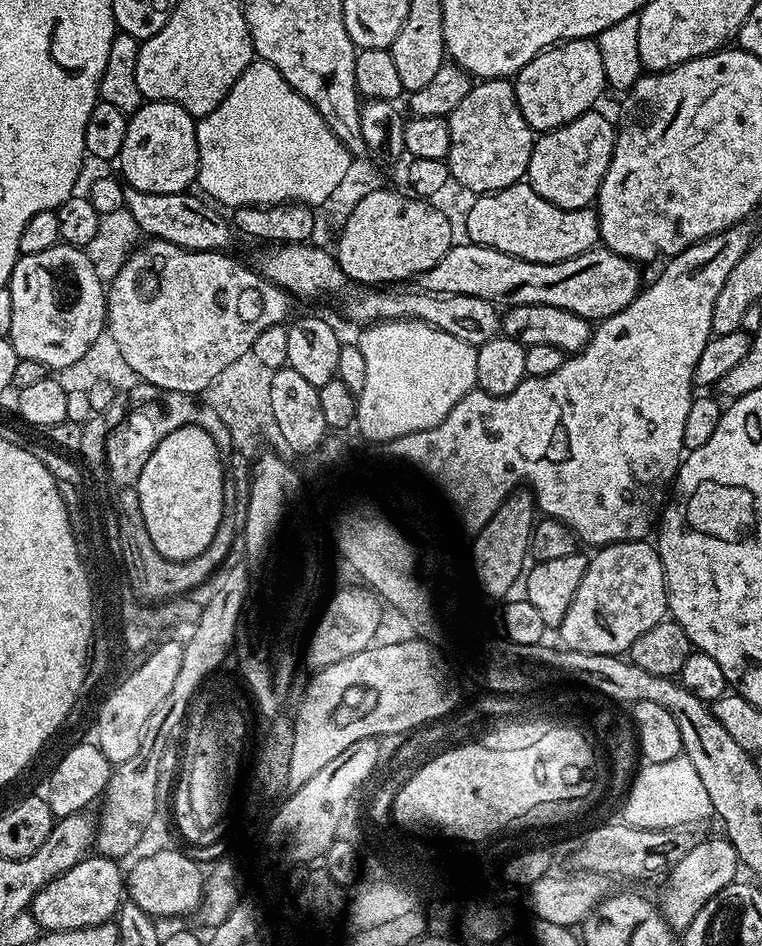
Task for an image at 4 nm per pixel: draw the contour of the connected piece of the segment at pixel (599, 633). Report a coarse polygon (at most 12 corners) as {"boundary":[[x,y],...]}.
{"boundary":[[655,543],[605,544],[564,616],[580,652],[627,653],[669,615]]}

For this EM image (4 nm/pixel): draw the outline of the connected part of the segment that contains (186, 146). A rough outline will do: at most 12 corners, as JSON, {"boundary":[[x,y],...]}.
{"boundary":[[169,100],[128,116],[118,157],[127,187],[196,184],[196,120]]}

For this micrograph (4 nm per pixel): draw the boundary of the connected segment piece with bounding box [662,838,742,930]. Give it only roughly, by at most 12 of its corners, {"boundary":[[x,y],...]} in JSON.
{"boundary":[[727,838],[671,865],[662,911],[683,930],[741,871]]}

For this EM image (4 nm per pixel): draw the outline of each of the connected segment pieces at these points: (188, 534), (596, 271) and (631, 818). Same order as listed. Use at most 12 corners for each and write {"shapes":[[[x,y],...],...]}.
{"shapes":[[[184,422],[134,485],[161,561],[194,559],[223,519],[222,449]],[[453,243],[423,291],[541,304],[589,322],[641,291],[635,260],[597,246],[543,264]],[[681,754],[645,763],[627,789],[635,828],[687,829],[710,816]]]}

